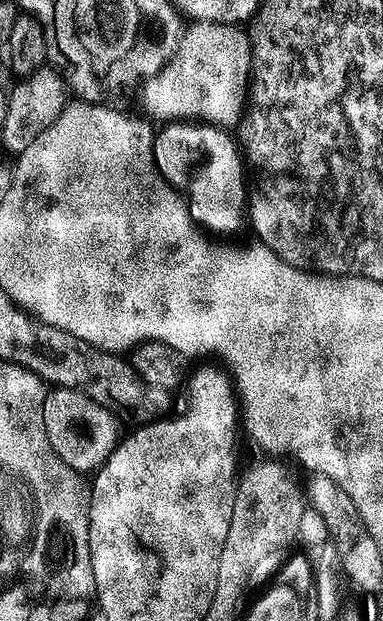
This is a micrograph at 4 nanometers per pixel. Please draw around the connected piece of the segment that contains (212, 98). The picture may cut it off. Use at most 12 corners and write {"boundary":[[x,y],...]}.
{"boundary":[[191,24],[149,86],[162,123],[236,124],[251,36]]}

